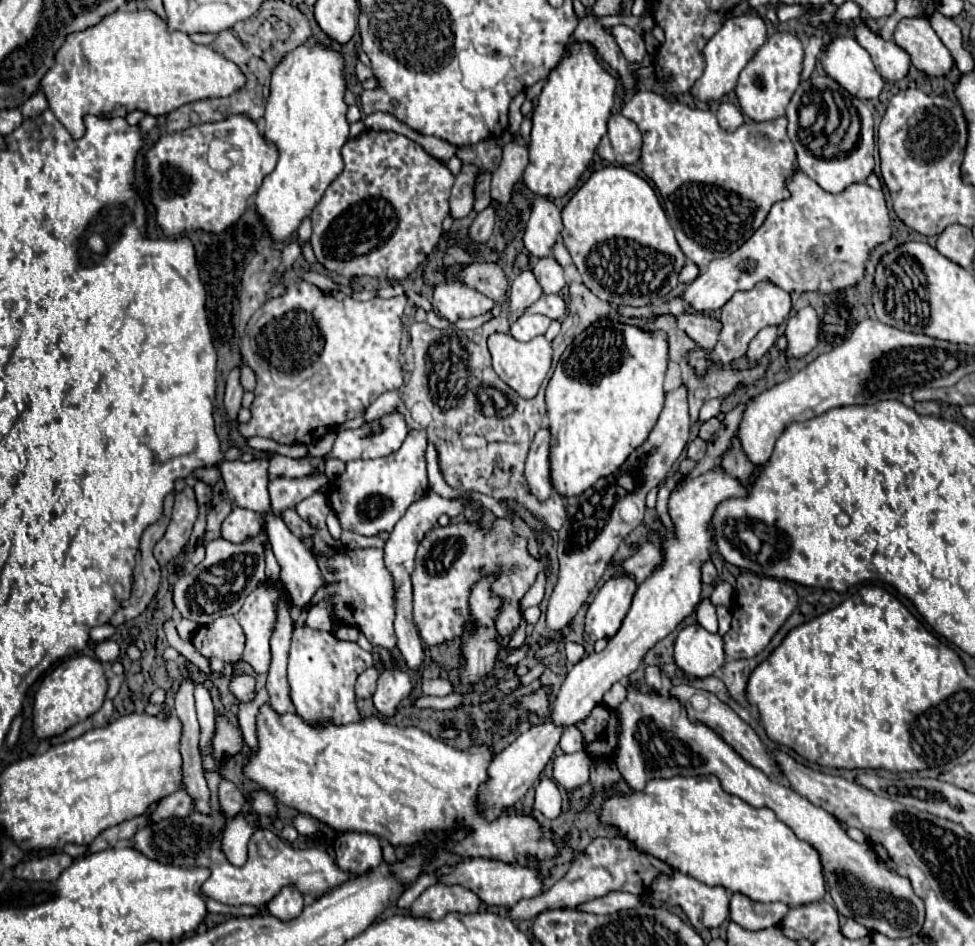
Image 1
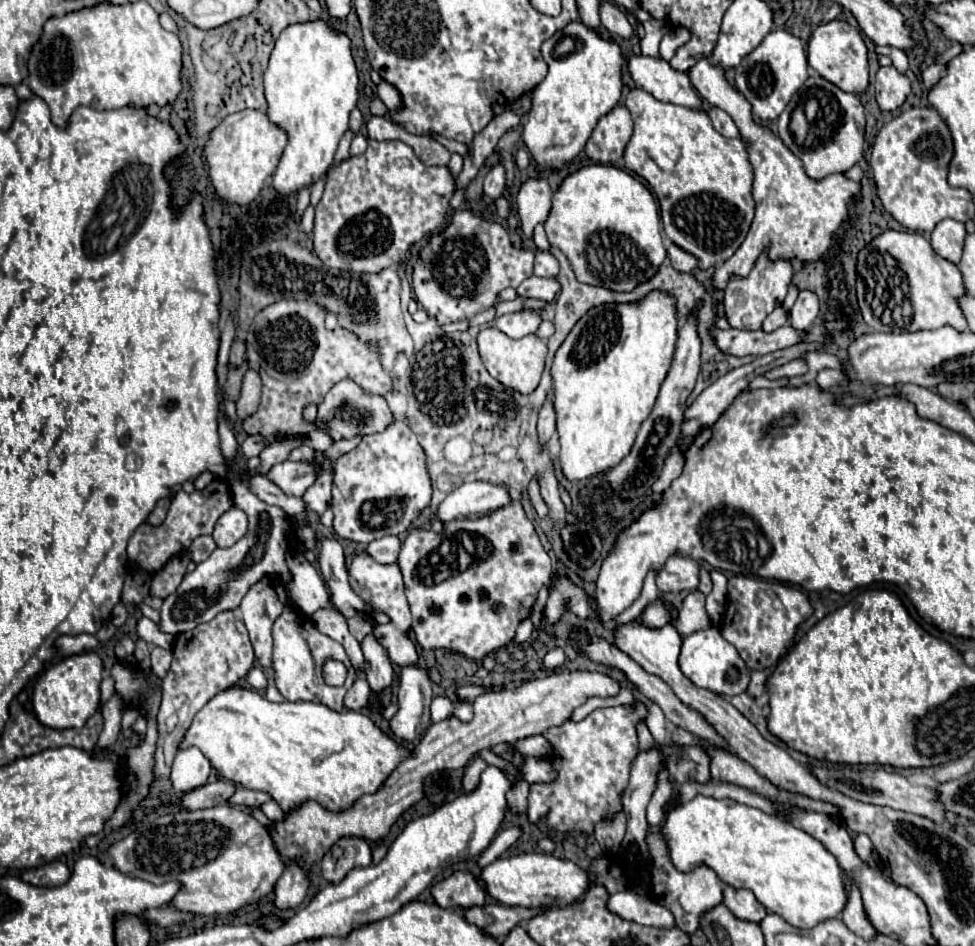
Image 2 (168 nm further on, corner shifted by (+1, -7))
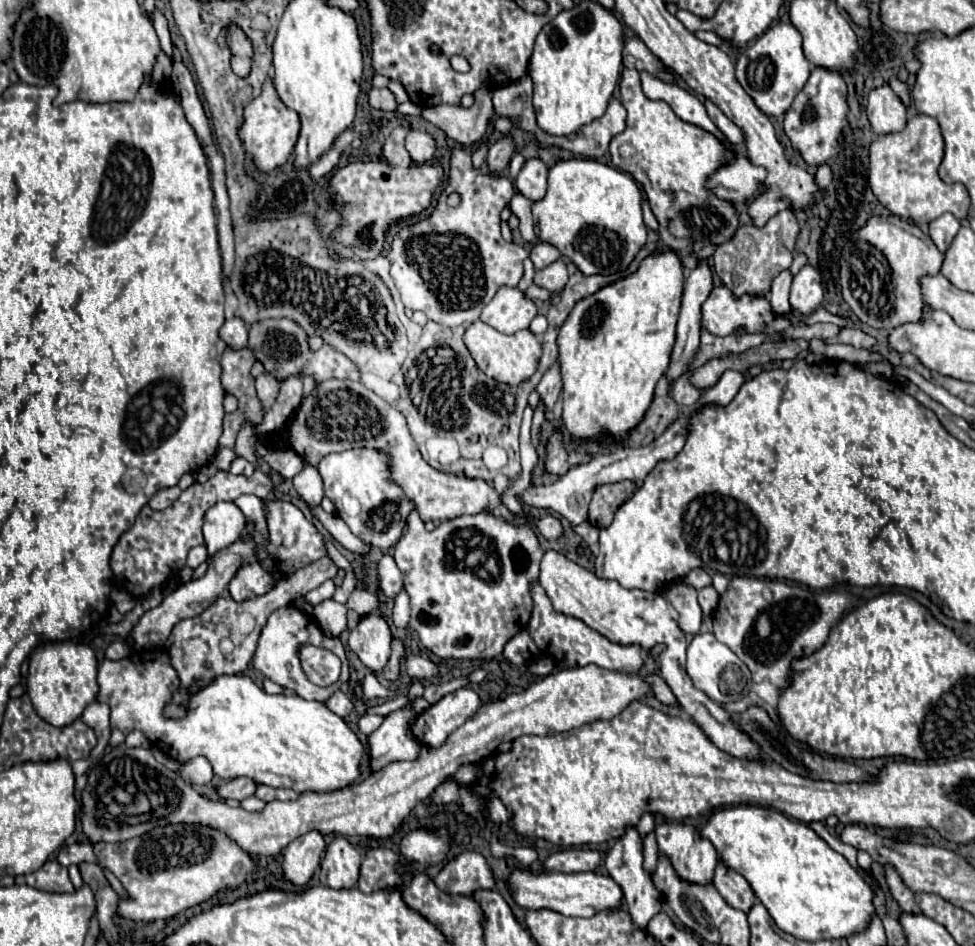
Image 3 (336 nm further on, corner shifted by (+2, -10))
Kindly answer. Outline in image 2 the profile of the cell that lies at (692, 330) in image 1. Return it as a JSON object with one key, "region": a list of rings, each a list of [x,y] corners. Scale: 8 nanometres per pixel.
{"region":[[[790,324],[780,326],[774,332],[764,332],[764,330],[712,330],[712,336],[718,342],[718,348],[724,350],[726,354],[732,356],[764,356],[770,354],[774,350],[782,350],[788,348],[792,344],[798,344],[800,340],[804,340],[806,332],[792,328]]]}

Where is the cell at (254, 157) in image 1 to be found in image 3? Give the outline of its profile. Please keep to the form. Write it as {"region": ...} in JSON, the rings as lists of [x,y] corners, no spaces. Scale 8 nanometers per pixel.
{"region":[[[267,79],[261,95],[257,99],[253,99],[243,111],[243,123],[239,127],[239,139],[243,143],[243,151],[253,157],[255,169],[259,173],[271,173],[275,167],[283,165],[291,157],[297,137],[299,137],[299,117],[297,117],[297,113],[287,109],[279,101],[271,79]]]}

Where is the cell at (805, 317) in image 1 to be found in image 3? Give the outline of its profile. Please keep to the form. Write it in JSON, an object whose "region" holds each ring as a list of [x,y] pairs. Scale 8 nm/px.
{"region":[[[805,265],[793,279],[789,299],[791,307],[803,315],[809,315],[815,309],[819,309],[821,299],[823,299],[821,275],[811,265]]]}

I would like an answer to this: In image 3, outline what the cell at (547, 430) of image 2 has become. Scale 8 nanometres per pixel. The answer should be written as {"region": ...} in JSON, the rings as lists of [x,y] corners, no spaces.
{"region":[[[555,363],[541,379],[541,383],[537,385],[537,393],[541,397],[541,403],[545,405],[545,411],[553,411],[553,405],[559,397],[561,391],[561,373],[559,373],[559,365]]]}

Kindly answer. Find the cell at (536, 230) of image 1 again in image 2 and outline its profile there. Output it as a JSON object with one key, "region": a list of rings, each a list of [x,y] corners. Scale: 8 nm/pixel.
{"region":[[[528,178],[522,182],[516,194],[516,210],[526,236],[532,236],[534,226],[548,218],[548,210],[552,208],[552,194],[554,192],[546,178]]]}

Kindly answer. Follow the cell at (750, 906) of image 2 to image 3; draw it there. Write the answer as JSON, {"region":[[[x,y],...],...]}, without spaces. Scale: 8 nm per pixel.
{"region":[[[723,863],[717,865],[715,869],[715,879],[713,879],[715,889],[719,895],[735,909],[741,909],[743,913],[751,911],[751,905],[755,905],[755,893],[747,879],[735,871],[729,871]]]}

